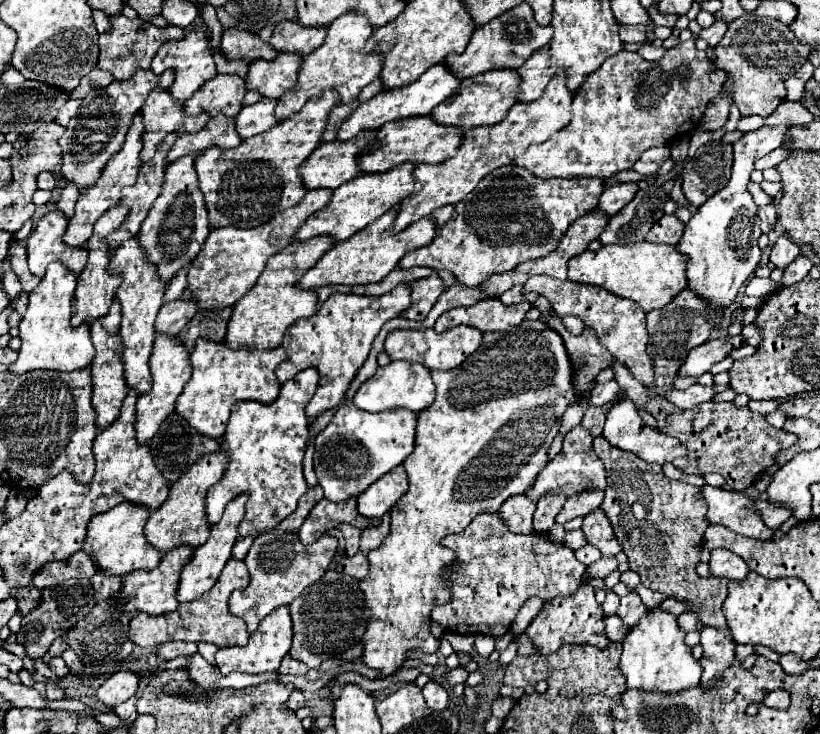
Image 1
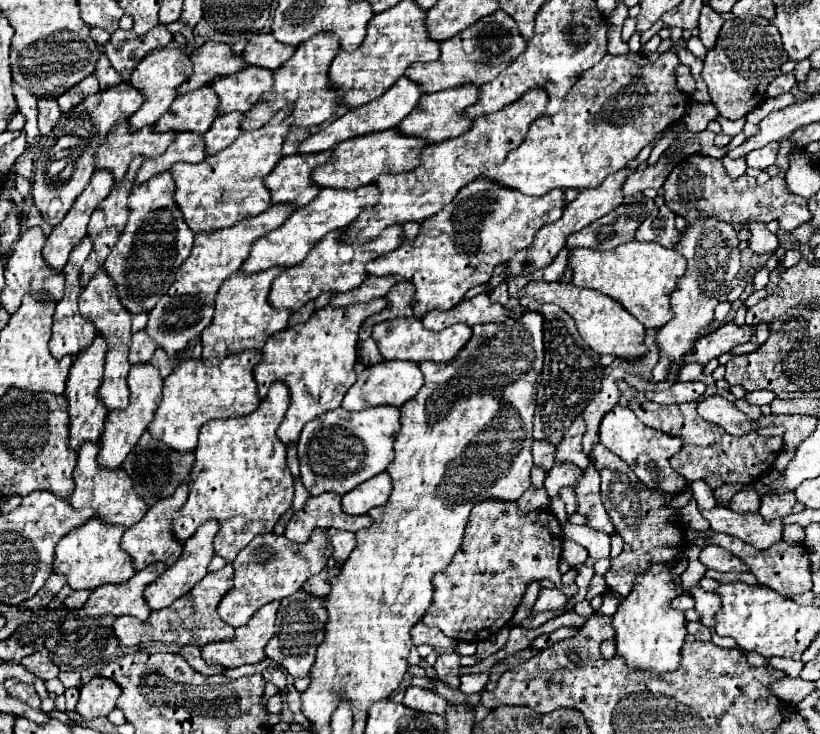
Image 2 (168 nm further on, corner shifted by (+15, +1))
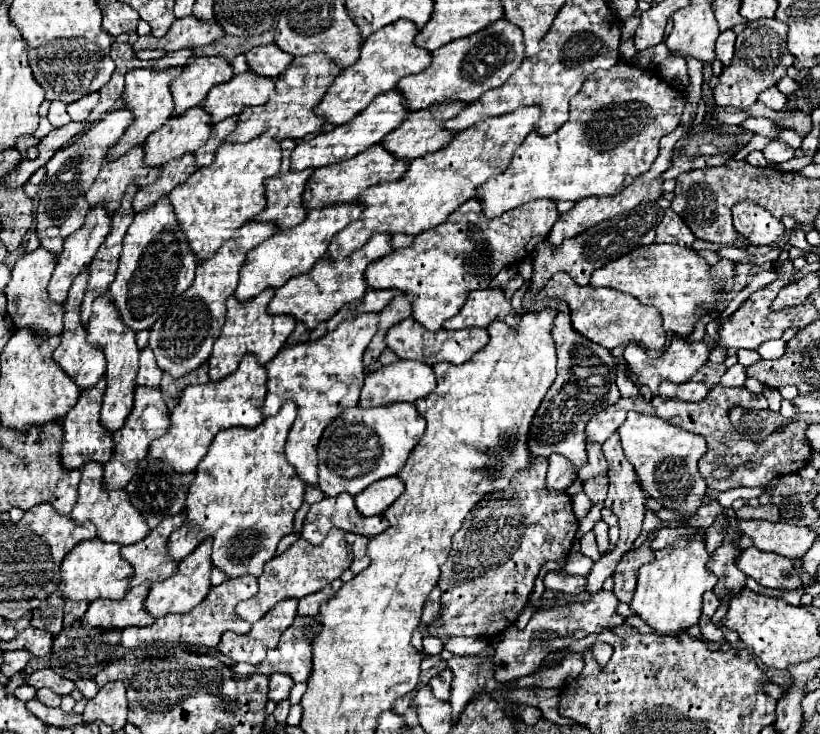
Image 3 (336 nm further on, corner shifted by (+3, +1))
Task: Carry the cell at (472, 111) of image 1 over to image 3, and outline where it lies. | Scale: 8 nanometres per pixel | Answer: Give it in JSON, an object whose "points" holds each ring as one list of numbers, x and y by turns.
{"points":[[433,104,431,108,415,110,413,114,409,114,409,116,405,118,405,122,403,122,393,134,385,136,385,142,381,142,381,144,385,144,385,148,387,148,389,152,393,152,395,156,409,158,409,160,415,160,415,158,419,158,419,156,437,152,437,150,445,148,445,146,453,140,455,132,449,132,449,130,445,128,445,122,447,122,449,118,457,116,461,110,465,110,465,108,461,108,461,104]]}

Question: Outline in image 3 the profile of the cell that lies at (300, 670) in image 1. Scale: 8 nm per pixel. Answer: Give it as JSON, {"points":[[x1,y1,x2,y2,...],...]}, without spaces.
{"points":[[275,672,275,674,271,676,271,684,269,684,269,700,275,700,275,702,287,700,293,684,295,684,295,682,289,680,289,676]]}

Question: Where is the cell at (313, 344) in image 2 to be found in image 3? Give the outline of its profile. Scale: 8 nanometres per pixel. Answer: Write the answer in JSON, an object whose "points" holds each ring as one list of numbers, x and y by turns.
{"points":[[357,314,353,320,341,322,333,332,327,332,315,342,299,342,281,348,277,356,265,364,267,396,261,412,263,416,273,416,279,412,285,400,293,400,299,406,297,418,289,430,285,456,297,470,299,478,307,484,317,484,317,444,323,428,329,426,345,408,359,402,359,392,365,378,363,352,375,332,377,314]]}

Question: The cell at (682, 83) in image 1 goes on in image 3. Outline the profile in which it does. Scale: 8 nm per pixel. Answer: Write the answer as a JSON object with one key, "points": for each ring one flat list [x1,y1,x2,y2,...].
{"points":[[617,62,605,72,597,70,585,80,579,94,573,96,569,120,549,136,543,136,533,130,515,150,509,168,495,180,487,180,485,184,478,186,475,196,479,196,479,200,483,202,483,212,489,218,495,218,511,208,517,208,537,198,577,202,587,196,613,196,651,168,659,152,659,140,679,126,683,108,683,92,667,84,649,68]]}

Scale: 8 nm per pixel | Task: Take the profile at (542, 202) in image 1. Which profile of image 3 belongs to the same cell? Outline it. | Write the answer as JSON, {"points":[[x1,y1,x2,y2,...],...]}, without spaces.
{"points":[[473,198,461,204,441,228,421,232,411,246,393,250,377,262,371,262,365,278,371,288,397,288,405,292,413,300,413,318,427,330,437,332,445,320,463,308,473,290,487,288,501,268,521,262,545,242,551,226,559,218,561,212,553,200,535,200,533,204,523,204,489,220,481,212,481,200]]}

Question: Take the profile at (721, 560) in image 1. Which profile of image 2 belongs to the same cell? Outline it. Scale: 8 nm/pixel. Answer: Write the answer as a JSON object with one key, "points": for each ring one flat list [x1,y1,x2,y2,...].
{"points":[[707,546,701,552,701,562,709,568,709,570,717,570,717,572,749,572,749,566,739,560,735,554,731,554,729,550,721,548,721,546]]}

